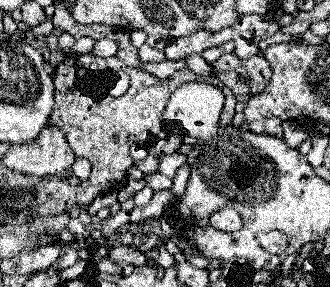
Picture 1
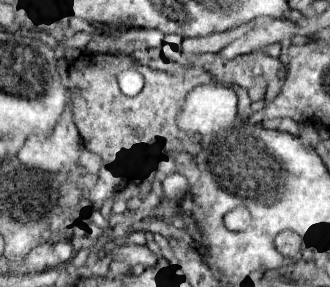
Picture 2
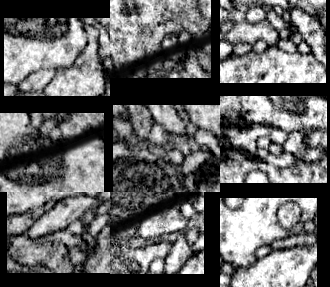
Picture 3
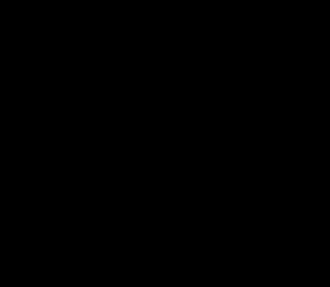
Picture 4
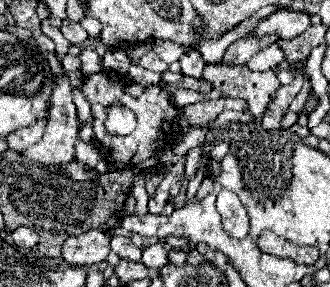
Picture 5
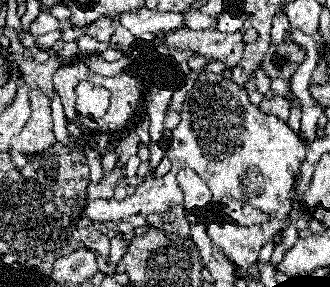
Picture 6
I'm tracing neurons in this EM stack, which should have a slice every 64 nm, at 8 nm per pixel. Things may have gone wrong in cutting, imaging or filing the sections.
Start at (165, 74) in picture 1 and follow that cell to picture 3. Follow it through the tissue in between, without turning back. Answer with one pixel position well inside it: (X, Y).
(285, 160)

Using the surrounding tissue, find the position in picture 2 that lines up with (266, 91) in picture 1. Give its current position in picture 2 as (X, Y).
(281, 92)

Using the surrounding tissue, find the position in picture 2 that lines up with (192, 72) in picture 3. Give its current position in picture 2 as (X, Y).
(187, 207)

